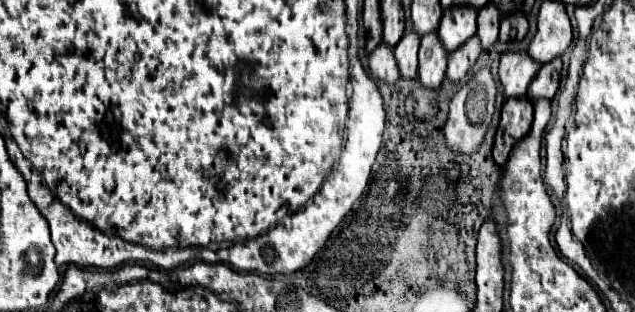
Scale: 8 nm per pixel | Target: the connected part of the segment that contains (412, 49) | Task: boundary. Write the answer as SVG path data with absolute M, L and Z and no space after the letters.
M405 34L399 44L395 46L395 60L399 66L399 72L403 78L411 80L417 76L417 50L419 50L419 38L417 34Z

